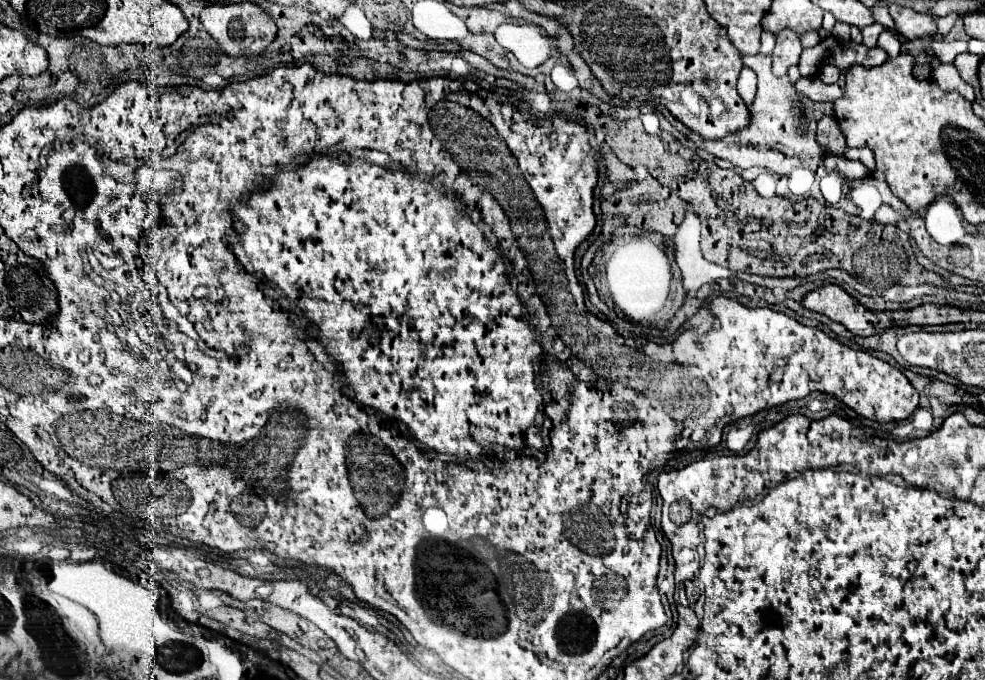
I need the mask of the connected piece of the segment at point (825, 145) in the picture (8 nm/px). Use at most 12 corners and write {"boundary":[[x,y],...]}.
{"boundary":[[821,118],[817,144],[827,154],[843,156],[849,148],[837,120]]}

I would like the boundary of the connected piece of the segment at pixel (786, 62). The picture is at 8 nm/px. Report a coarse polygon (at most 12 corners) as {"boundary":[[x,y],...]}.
{"boundary":[[793,30],[777,34],[773,74],[787,74],[803,46]]}

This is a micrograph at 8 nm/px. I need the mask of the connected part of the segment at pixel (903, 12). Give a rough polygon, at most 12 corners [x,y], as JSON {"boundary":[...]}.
{"boundary":[[891,4],[895,28],[909,40],[937,34],[931,14]]}

